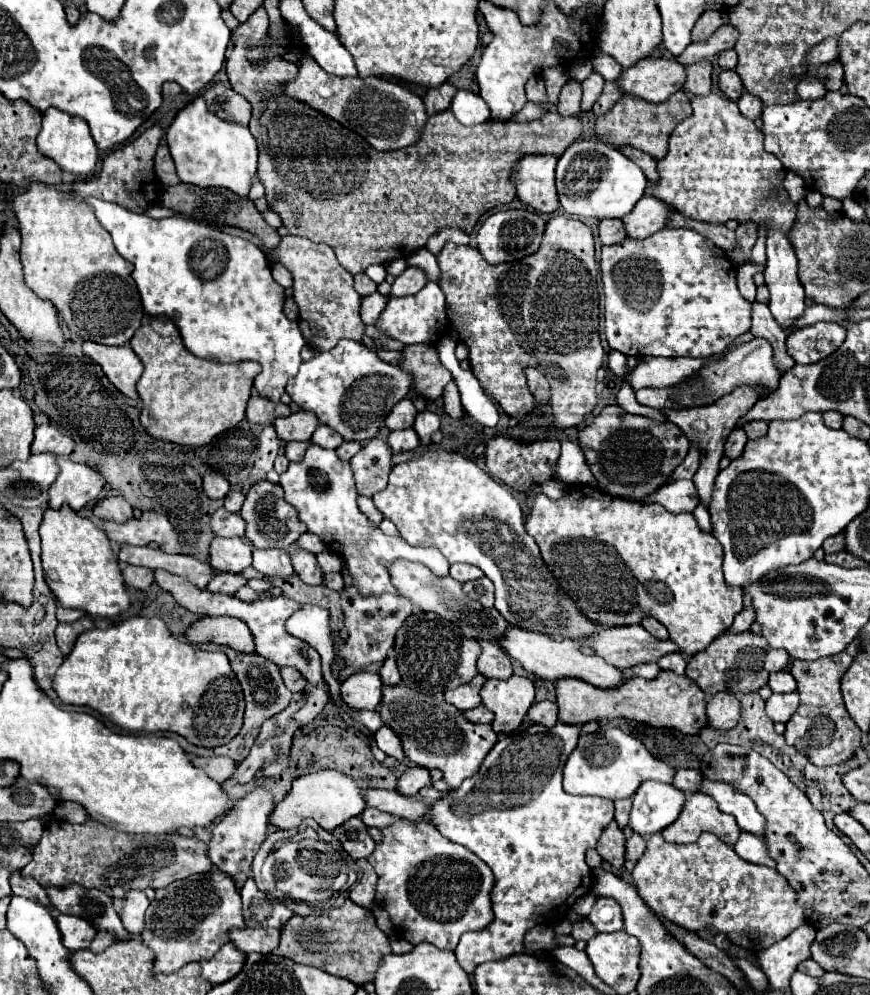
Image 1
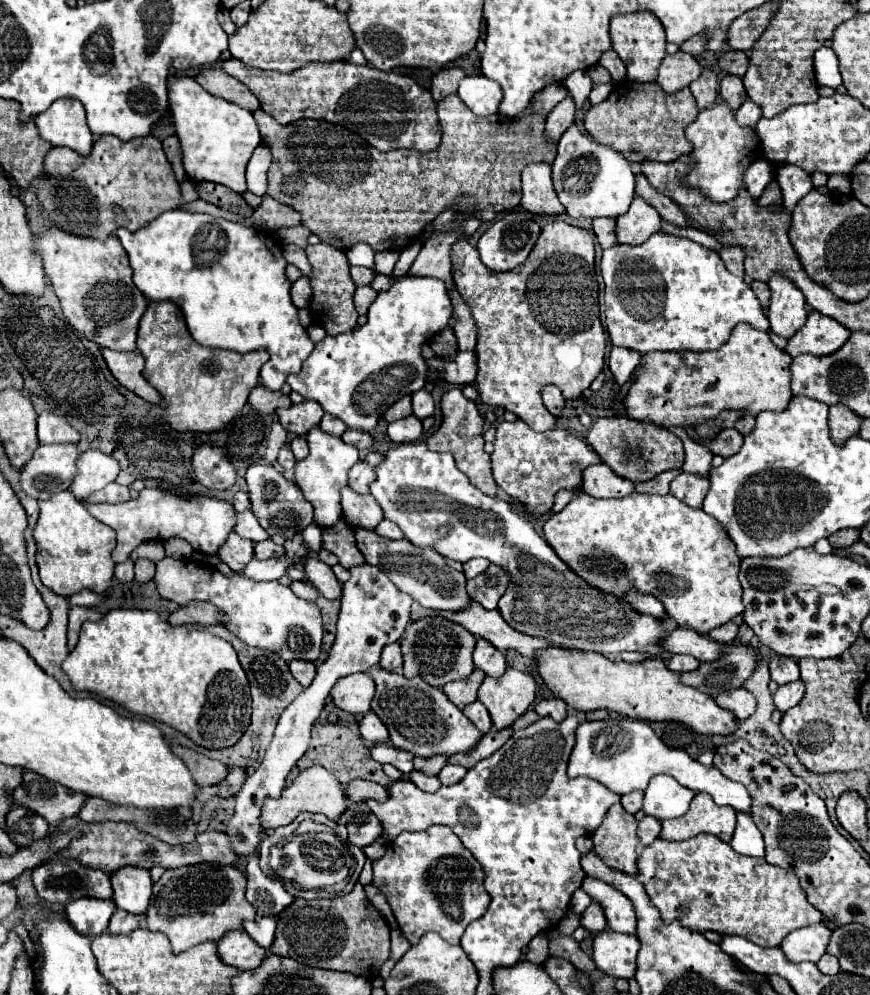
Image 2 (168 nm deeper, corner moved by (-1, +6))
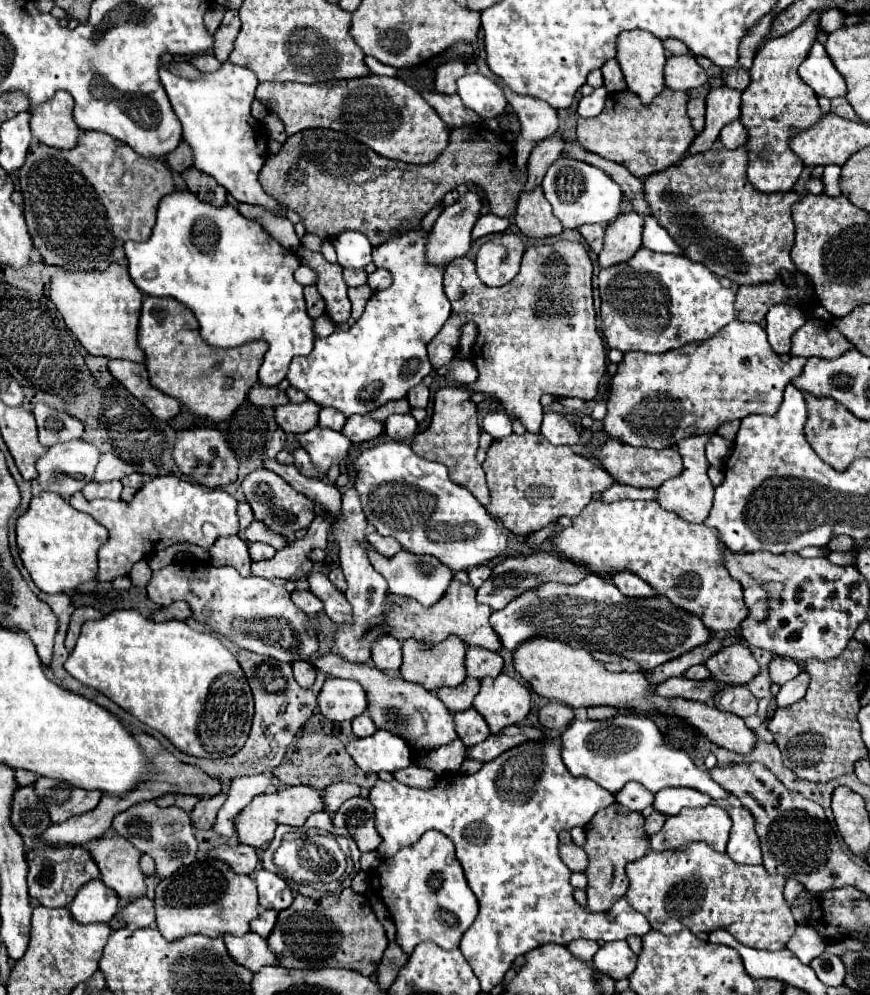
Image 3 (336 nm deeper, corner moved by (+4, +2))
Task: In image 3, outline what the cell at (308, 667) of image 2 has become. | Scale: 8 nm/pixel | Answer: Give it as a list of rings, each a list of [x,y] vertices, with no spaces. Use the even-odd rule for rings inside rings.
[[[295,662],[293,664],[293,674],[295,674],[295,680],[303,686],[303,688],[307,688],[307,686],[311,686],[313,682],[315,682],[315,668],[309,664],[309,662]]]

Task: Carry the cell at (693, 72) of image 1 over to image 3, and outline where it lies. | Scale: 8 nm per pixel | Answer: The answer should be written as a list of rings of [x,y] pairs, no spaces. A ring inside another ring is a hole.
[[[703,98],[689,100],[689,118],[691,118],[695,132],[701,132],[703,124],[705,124],[705,100]]]

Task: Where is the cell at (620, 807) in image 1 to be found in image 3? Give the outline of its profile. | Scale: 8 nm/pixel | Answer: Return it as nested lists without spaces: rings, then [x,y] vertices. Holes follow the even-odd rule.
[[[635,782],[625,784],[623,790],[615,794],[615,800],[621,806],[633,810],[633,812],[641,812],[647,806],[651,806],[651,798],[653,798],[653,794],[647,792],[647,788],[643,788],[641,784],[635,784]]]

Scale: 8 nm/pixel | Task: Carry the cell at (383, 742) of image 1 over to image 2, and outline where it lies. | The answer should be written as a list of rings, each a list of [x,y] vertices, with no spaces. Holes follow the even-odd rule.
[[[368,712],[360,720],[360,736],[372,744],[382,744],[382,742],[388,742],[388,738],[390,738],[386,726],[380,722],[380,718],[374,712]]]

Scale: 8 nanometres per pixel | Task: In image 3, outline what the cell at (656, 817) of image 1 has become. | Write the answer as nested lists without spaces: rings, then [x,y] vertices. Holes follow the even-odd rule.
[[[663,788],[655,794],[653,810],[665,816],[675,816],[681,812],[681,808],[695,808],[707,804],[711,804],[711,800],[701,792],[695,792],[693,788]]]

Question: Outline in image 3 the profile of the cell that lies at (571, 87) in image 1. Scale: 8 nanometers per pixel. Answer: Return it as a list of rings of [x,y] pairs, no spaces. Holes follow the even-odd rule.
[[[555,132],[553,136],[535,144],[535,148],[529,156],[529,162],[527,162],[529,164],[529,178],[527,178],[525,190],[533,190],[535,186],[541,184],[547,168],[561,156],[563,146],[565,146],[565,140],[561,138],[559,132]]]

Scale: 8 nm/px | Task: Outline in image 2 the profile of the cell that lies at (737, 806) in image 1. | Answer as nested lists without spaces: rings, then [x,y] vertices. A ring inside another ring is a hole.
[[[608,718],[600,722],[580,722],[576,728],[576,746],[570,754],[568,776],[588,776],[608,786],[616,794],[644,790],[652,776],[668,774],[694,792],[706,792],[718,806],[732,806],[736,812],[750,812],[748,790],[740,782],[728,780],[720,770],[706,768],[684,750],[668,748],[648,722],[632,718]]]

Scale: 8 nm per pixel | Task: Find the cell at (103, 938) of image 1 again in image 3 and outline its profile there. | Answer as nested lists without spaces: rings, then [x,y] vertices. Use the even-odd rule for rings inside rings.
[[[147,896],[139,900],[139,904],[127,904],[117,912],[117,920],[121,920],[127,928],[147,928],[155,926],[155,908],[153,900]]]

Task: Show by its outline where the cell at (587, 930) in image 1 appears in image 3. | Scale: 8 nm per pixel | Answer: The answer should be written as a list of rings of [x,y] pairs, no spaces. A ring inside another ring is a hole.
[[[613,804],[611,808],[599,810],[591,824],[585,828],[587,832],[587,842],[585,842],[585,852],[589,856],[589,868],[587,868],[587,910],[593,914],[607,912],[619,898],[625,896],[629,888],[629,878],[625,876],[625,866],[627,862],[633,862],[641,856],[647,854],[649,842],[643,832],[643,816],[637,812],[631,812],[619,804]]]

